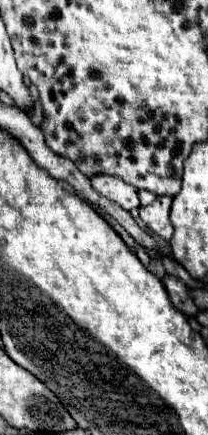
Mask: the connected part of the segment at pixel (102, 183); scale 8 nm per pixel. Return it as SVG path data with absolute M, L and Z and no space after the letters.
M95 175L91 177L91 185L97 193L103 197L119 203L123 209L131 211L139 207L139 195L137 189L129 183L125 183L121 177L111 177L111 175Z

